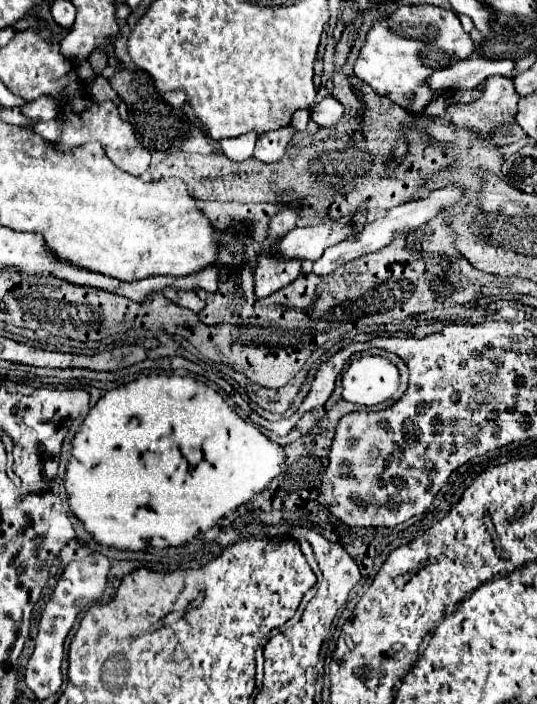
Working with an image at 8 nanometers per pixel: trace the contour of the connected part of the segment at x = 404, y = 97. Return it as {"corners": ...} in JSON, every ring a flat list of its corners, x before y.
{"corners":[[431,4,401,6,387,20,381,20,371,28,355,62,355,74,375,88,379,96,393,100,411,114,423,114,425,104,429,104,433,98,427,78,433,72,455,64,457,60,477,54,479,44,463,30,455,12]]}

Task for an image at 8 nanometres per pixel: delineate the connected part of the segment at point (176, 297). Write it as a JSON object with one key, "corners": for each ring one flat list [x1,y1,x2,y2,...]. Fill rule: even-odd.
{"corners":[[165,288,165,290,163,290,163,294,165,294,171,302,175,302,175,304,179,304,179,306,189,308,189,310,193,310,195,314,199,314,199,312,205,308,205,302,203,302,195,292,185,292,185,290]]}

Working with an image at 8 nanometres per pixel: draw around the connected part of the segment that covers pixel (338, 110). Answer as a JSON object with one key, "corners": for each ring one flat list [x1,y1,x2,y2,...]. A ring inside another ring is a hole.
{"corners":[[333,96,323,98,321,102,313,104,309,110,311,110,311,120,315,120,319,128,327,128,327,130,335,128,337,122,339,122,339,120,343,118,343,114,345,114,345,108,343,108,341,102,337,102]]}

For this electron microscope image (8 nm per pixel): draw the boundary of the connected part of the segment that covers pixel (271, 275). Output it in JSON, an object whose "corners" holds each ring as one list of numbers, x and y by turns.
{"corners":[[267,246,261,252,259,260,257,260,257,268,255,268,255,296,257,298,265,298,271,296,273,292,285,288,287,284,291,284,301,272,301,262,295,260,287,260,287,264,281,264,281,260,273,260,273,256,267,254]]}

